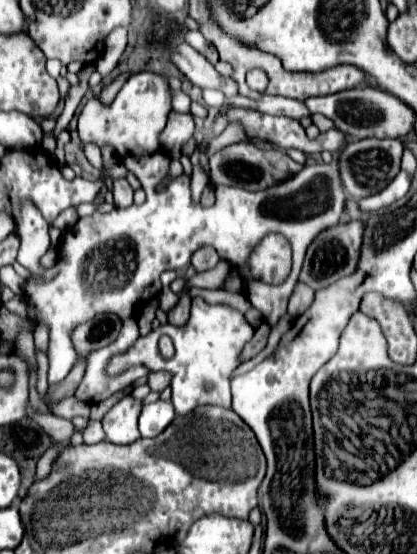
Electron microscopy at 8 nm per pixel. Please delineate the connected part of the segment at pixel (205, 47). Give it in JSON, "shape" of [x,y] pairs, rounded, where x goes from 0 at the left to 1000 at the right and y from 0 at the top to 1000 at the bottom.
{"shape":[[[458,54],[458,58],[448,58],[448,79],[458,79],[472,94],[482,94],[506,116],[520,116],[520,108],[525,108],[525,101],[520,101],[520,90],[516,90],[516,83],[506,83],[506,76],[496,76],[492,69],[487,69],[487,61],[477,61],[472,54]]]}

